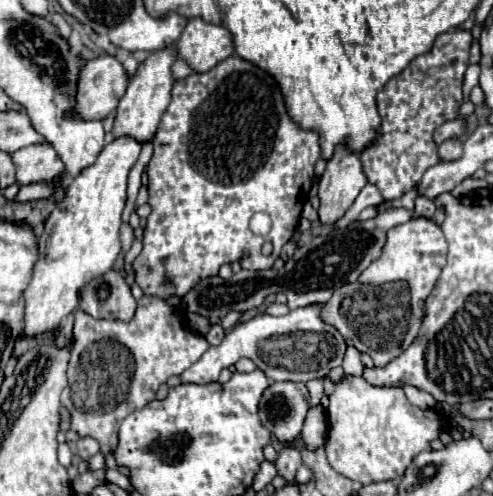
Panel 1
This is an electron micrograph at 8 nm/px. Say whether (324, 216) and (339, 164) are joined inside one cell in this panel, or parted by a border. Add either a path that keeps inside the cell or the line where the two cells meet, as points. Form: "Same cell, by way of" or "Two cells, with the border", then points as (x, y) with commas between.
Same cell, by way of (336, 189)

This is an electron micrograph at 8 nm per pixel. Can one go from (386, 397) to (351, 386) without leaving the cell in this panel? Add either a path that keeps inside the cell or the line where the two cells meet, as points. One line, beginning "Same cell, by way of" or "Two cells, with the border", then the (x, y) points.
Same cell, by way of (367, 395)

